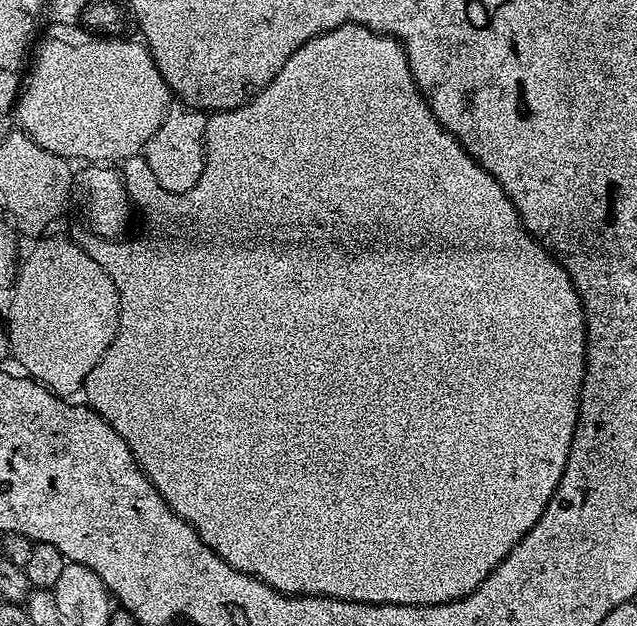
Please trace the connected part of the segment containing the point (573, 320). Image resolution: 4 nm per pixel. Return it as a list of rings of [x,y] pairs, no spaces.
[[[347,22],[347,23],[345,23],[345,24],[344,24],[344,25],[343,25],[343,26],[338,26],[338,27],[337,27],[337,28],[333,28],[333,29],[332,29],[332,30],[330,30],[330,31],[329,31],[329,32],[325,32],[325,33],[324,33],[324,34],[318,34],[318,36],[317,36],[317,37],[316,37],[316,38],[314,38],[314,39],[313,39],[313,40],[309,40],[309,41],[308,41],[308,42],[306,42],[306,43],[305,43],[305,44],[301,44],[301,48],[297,48],[297,52],[293,52],[293,56],[289,56],[289,60],[285,60],[285,64],[284,64],[284,65],[283,65],[283,67],[282,67],[282,68],[281,68],[281,72],[277,72],[277,76],[276,76],[276,77],[275,77],[275,79],[274,79],[274,80],[272,80],[272,82],[270,82],[270,83],[269,83],[269,84],[268,84],[268,85],[267,85],[267,87],[266,87],[266,88],[265,88],[265,89],[263,89],[263,90],[260,90],[260,91],[259,91],[259,93],[258,93],[258,94],[256,94],[256,95],[255,95],[255,97],[254,97],[254,98],[251,98],[251,99],[249,99],[249,100],[248,100],[248,101],[247,101],[247,102],[246,102],[246,103],[245,103],[245,105],[243,105],[243,106],[238,106],[238,107],[237,107],[237,109],[235,109],[235,110],[220,110],[220,111],[218,111],[218,112],[215,112],[215,113],[212,113],[212,114],[211,114],[211,115],[210,115],[210,117],[208,117],[208,118],[207,118],[207,127],[206,127],[206,135],[205,135],[205,153],[204,153],[204,156],[203,156],[203,158],[204,158],[204,166],[203,166],[203,171],[202,171],[202,172],[201,172],[201,181],[199,181],[199,186],[198,186],[198,188],[197,188],[197,189],[196,189],[196,190],[195,190],[195,194],[187,194],[187,198],[186,198],[186,199],[185,199],[185,200],[172,200],[172,198],[171,198],[171,197],[170,197],[170,196],[169,196],[169,194],[170,194],[170,192],[169,192],[169,191],[165,191],[165,190],[163,190],[163,188],[162,188],[162,186],[160,186],[160,185],[159,185],[159,184],[158,184],[158,182],[157,182],[157,180],[155,180],[155,179],[154,179],[154,176],[153,176],[153,172],[151,172],[151,171],[150,171],[150,168],[149,168],[149,164],[147,164],[147,163],[146,163],[146,160],[145,160],[145,158],[144,158],[144,157],[143,157],[143,156],[136,156],[136,157],[133,157],[133,158],[129,158],[129,159],[127,159],[127,161],[126,161],[126,162],[124,162],[124,163],[122,163],[122,166],[121,166],[121,173],[122,173],[122,176],[123,176],[123,183],[124,183],[124,184],[125,184],[125,188],[128,188],[128,187],[129,187],[129,186],[131,186],[131,194],[135,194],[135,202],[139,202],[139,206],[143,206],[143,218],[147,218],[147,233],[142,233],[142,234],[141,234],[141,235],[134,235],[134,236],[127,236],[127,237],[124,237],[124,238],[123,238],[123,239],[122,239],[122,240],[112,240],[112,239],[110,239],[110,238],[101,238],[101,237],[99,237],[99,235],[98,235],[98,234],[92,234],[92,233],[88,233],[88,234],[87,234],[87,235],[86,235],[86,237],[87,237],[87,239],[85,239],[85,240],[84,240],[84,239],[82,239],[82,242],[81,242],[81,245],[82,245],[82,248],[83,248],[83,250],[84,250],[84,252],[85,252],[85,253],[86,253],[86,254],[87,254],[87,255],[89,255],[89,256],[90,256],[90,258],[92,258],[92,259],[93,259],[93,260],[97,260],[97,264],[101,264],[101,268],[105,268],[105,272],[106,272],[106,273],[107,273],[107,275],[108,275],[108,276],[109,276],[109,280],[113,280],[113,284],[114,284],[114,285],[115,285],[115,287],[116,287],[116,288],[117,288],[117,296],[118,296],[118,297],[119,297],[119,327],[118,327],[118,328],[117,328],[117,332],[116,332],[116,333],[115,333],[115,335],[114,335],[114,336],[113,336],[113,344],[109,344],[109,348],[108,348],[108,349],[107,349],[107,351],[106,351],[106,352],[105,352],[105,356],[101,356],[101,360],[100,360],[100,361],[99,361],[99,362],[98,362],[98,363],[97,363],[97,365],[96,365],[96,366],[95,366],[95,367],[94,367],[94,368],[93,368],[93,372],[89,372],[89,376],[88,376],[88,377],[87,377],[87,378],[86,378],[86,380],[85,380],[85,381],[84,381],[84,382],[83,382],[83,389],[82,389],[82,391],[81,391],[81,394],[82,394],[82,397],[84,397],[84,396],[85,396],[85,397],[87,397],[87,398],[84,398],[84,399],[85,399],[85,402],[86,402],[86,405],[88,405],[88,406],[90,406],[90,407],[91,407],[91,409],[92,409],[92,410],[96,410],[96,412],[98,412],[98,413],[99,413],[99,414],[100,414],[100,415],[101,415],[101,417],[102,417],[102,418],[104,418],[104,419],[105,419],[105,420],[106,420],[106,421],[107,421],[107,422],[108,422],[108,424],[110,424],[110,426],[111,426],[111,427],[112,427],[112,428],[113,428],[113,432],[117,432],[117,436],[121,436],[121,440],[125,440],[125,444],[129,444],[129,448],[130,448],[130,449],[131,449],[131,451],[132,451],[132,452],[133,452],[133,456],[134,456],[134,457],[135,457],[135,459],[136,459],[136,460],[137,460],[137,464],[138,464],[138,465],[139,465],[139,466],[140,466],[140,468],[141,468],[141,469],[142,469],[142,470],[143,470],[143,471],[144,471],[144,472],[145,472],[145,476],[146,476],[146,477],[147,477],[147,478],[148,478],[148,479],[149,479],[149,480],[150,480],[150,481],[151,481],[151,483],[152,483],[152,484],[153,484],[153,485],[154,485],[154,486],[155,486],[155,487],[156,487],[156,488],[157,488],[157,492],[158,492],[158,493],[159,493],[159,495],[160,495],[160,496],[161,496],[161,497],[163,497],[163,499],[165,499],[165,501],[167,501],[167,503],[168,503],[168,504],[169,504],[169,508],[170,508],[170,509],[171,509],[171,510],[173,510],[173,511],[174,511],[174,512],[175,512],[175,514],[176,514],[176,515],[177,515],[177,516],[181,516],[181,517],[182,517],[182,518],[183,518],[183,519],[184,519],[184,520],[185,520],[185,521],[187,521],[187,522],[188,522],[188,523],[189,523],[189,524],[190,524],[190,526],[192,526],[192,527],[193,527],[193,528],[194,528],[194,530],[196,530],[196,531],[197,531],[197,532],[198,532],[198,533],[199,533],[199,535],[200,535],[200,536],[201,536],[201,540],[202,540],[202,541],[203,541],[203,542],[206,542],[206,544],[207,544],[207,547],[209,547],[209,548],[210,548],[210,549],[211,549],[211,550],[212,550],[212,551],[213,551],[213,552],[214,552],[214,553],[215,553],[215,554],[216,554],[216,555],[217,555],[217,556],[221,556],[221,557],[222,557],[222,558],[223,558],[223,559],[225,559],[225,560],[226,560],[226,561],[227,561],[227,563],[229,563],[229,565],[231,565],[231,566],[232,566],[232,567],[233,567],[233,568],[237,568],[237,569],[238,569],[238,570],[240,570],[240,571],[241,571],[241,572],[245,572],[245,573],[246,573],[246,574],[252,574],[252,576],[254,576],[254,577],[255,577],[255,578],[260,578],[260,580],[262,580],[262,581],[263,581],[263,582],[264,582],[264,583],[265,583],[265,584],[269,584],[269,585],[270,585],[270,586],[272,586],[272,588],[274,588],[274,589],[275,589],[275,590],[276,590],[276,591],[277,591],[277,592],[281,592],[281,593],[282,593],[282,594],[293,594],[293,595],[296,595],[296,596],[314,596],[314,597],[316,597],[316,598],[340,598],[340,599],[341,599],[341,600],[345,600],[345,601],[346,601],[346,602],[372,602],[372,603],[373,603],[373,604],[381,604],[381,603],[382,603],[382,602],[384,602],[384,603],[385,603],[385,604],[409,604],[409,605],[410,605],[410,606],[436,606],[436,605],[437,605],[437,604],[441,604],[441,603],[442,603],[442,602],[458,602],[458,601],[459,601],[459,599],[461,599],[461,598],[463,598],[463,597],[465,597],[465,596],[466,596],[466,595],[467,595],[467,594],[472,594],[472,593],[473,593],[473,591],[474,591],[474,590],[476,590],[476,588],[477,588],[477,587],[478,587],[478,586],[479,586],[479,585],[481,585],[481,584],[482,584],[482,582],[484,582],[484,580],[485,580],[485,579],[487,579],[487,578],[488,578],[488,576],[489,576],[489,575],[491,575],[491,573],[493,573],[493,571],[494,571],[494,570],[495,570],[495,569],[497,569],[497,568],[498,568],[498,567],[499,567],[499,564],[500,564],[500,562],[501,562],[501,560],[503,560],[503,559],[504,559],[504,558],[505,558],[505,556],[507,556],[507,555],[508,555],[508,554],[509,554],[509,552],[510,552],[510,551],[511,551],[511,549],[512,549],[512,548],[513,548],[513,547],[515,547],[515,546],[516,546],[516,545],[517,545],[517,544],[518,544],[518,543],[519,543],[519,542],[520,542],[520,541],[521,541],[521,539],[522,539],[522,538],[524,538],[524,536],[525,536],[525,535],[526,535],[526,534],[527,534],[527,533],[528,533],[528,532],[529,532],[529,528],[533,528],[533,524],[537,524],[537,520],[538,520],[538,519],[539,519],[539,517],[540,517],[540,516],[541,516],[541,512],[545,512],[545,508],[546,508],[546,507],[547,507],[547,505],[548,505],[548,504],[549,504],[549,500],[550,500],[550,499],[551,499],[551,497],[552,497],[552,496],[553,496],[553,492],[554,492],[554,491],[555,491],[555,489],[556,489],[556,488],[557,488],[557,484],[558,484],[558,483],[559,483],[559,481],[560,481],[560,480],[561,480],[561,476],[562,476],[562,475],[563,475],[563,473],[564,473],[564,472],[565,472],[565,464],[566,464],[566,463],[567,463],[567,461],[568,461],[568,460],[569,460],[569,452],[570,452],[570,451],[571,451],[571,441],[572,441],[572,440],[573,440],[573,436],[574,436],[574,435],[575,435],[575,425],[576,425],[576,424],[577,424],[577,420],[578,420],[578,419],[579,419],[579,393],[580,393],[580,392],[581,392],[581,388],[582,388],[582,387],[583,387],[583,374],[584,374],[584,372],[585,372],[585,371],[586,371],[586,370],[587,370],[587,324],[586,324],[586,322],[584,322],[584,320],[583,320],[583,302],[582,302],[582,300],[581,300],[581,299],[579,299],[579,294],[578,294],[578,293],[577,293],[577,291],[576,291],[576,290],[575,290],[575,285],[574,285],[574,284],[572,284],[572,282],[571,282],[571,278],[570,278],[570,277],[568,277],[568,275],[567,275],[567,273],[566,273],[566,272],[564,272],[564,270],[563,270],[563,268],[562,268],[562,266],[560,266],[560,265],[559,265],[559,263],[558,263],[558,262],[556,262],[556,261],[555,261],[555,259],[554,259],[554,258],[552,258],[552,257],[551,257],[551,255],[550,255],[550,254],[548,254],[548,253],[547,253],[547,251],[546,251],[546,250],[544,250],[544,249],[543,249],[543,247],[542,247],[542,246],[540,246],[540,245],[539,245],[539,243],[538,243],[538,242],[536,242],[536,241],[535,241],[535,239],[534,239],[534,238],[532,238],[532,236],[531,236],[531,233],[530,233],[530,232],[529,232],[529,231],[527,231],[527,230],[526,230],[526,228],[524,228],[524,227],[523,227],[523,222],[522,222],[522,221],[521,221],[521,220],[520,220],[520,219],[519,219],[519,214],[518,214],[518,213],[517,213],[517,211],[515,211],[515,209],[514,209],[514,208],[513,208],[513,206],[512,206],[512,204],[511,204],[511,201],[510,201],[510,200],[509,200],[509,198],[508,198],[508,197],[507,197],[507,196],[505,196],[505,192],[504,192],[504,191],[503,191],[503,189],[502,189],[502,188],[501,188],[501,184],[500,184],[500,183],[499,183],[499,182],[498,182],[498,180],[497,180],[497,179],[495,179],[495,177],[494,177],[494,176],[492,176],[492,175],[491,175],[491,173],[489,173],[489,172],[488,172],[488,170],[486,170],[486,169],[485,169],[485,168],[481,168],[481,167],[480,167],[480,166],[479,166],[479,163],[478,163],[478,162],[475,162],[475,161],[474,161],[474,160],[473,160],[473,159],[471,159],[471,157],[470,157],[470,156],[468,156],[468,154],[467,154],[467,153],[466,153],[466,152],[465,152],[465,151],[463,151],[463,146],[462,146],[462,145],[461,145],[461,144],[460,144],[460,142],[459,142],[459,141],[458,141],[458,140],[457,140],[457,139],[455,139],[455,137],[454,137],[454,136],[453,136],[453,135],[451,135],[451,133],[449,133],[449,132],[448,132],[448,131],[447,131],[447,130],[446,130],[446,128],[444,128],[444,126],[443,126],[443,125],[442,125],[442,124],[440,124],[440,122],[438,122],[438,121],[437,121],[437,119],[435,119],[435,117],[434,117],[434,116],[433,116],[433,112],[432,112],[432,111],[431,111],[431,109],[429,109],[429,108],[428,108],[428,106],[427,106],[427,102],[426,102],[426,100],[424,100],[424,98],[423,98],[423,95],[422,95],[422,94],[420,94],[420,93],[419,93],[419,89],[417,89],[417,87],[415,87],[415,81],[413,81],[413,80],[412,80],[412,79],[411,79],[411,69],[410,69],[410,68],[409,68],[409,64],[408,64],[408,63],[407,63],[407,57],[406,57],[406,56],[405,56],[405,54],[404,54],[404,52],[403,52],[403,48],[402,48],[402,46],[400,46],[400,44],[399,44],[399,41],[398,41],[398,40],[397,40],[397,39],[396,39],[396,38],[391,38],[391,37],[390,37],[390,36],[389,36],[389,35],[388,35],[388,34],[378,34],[378,33],[377,33],[377,32],[373,32],[373,31],[372,31],[372,30],[370,30],[370,29],[369,29],[369,28],[368,28],[368,26],[357,26],[357,25],[355,25],[355,23],[353,23],[353,22]]]

